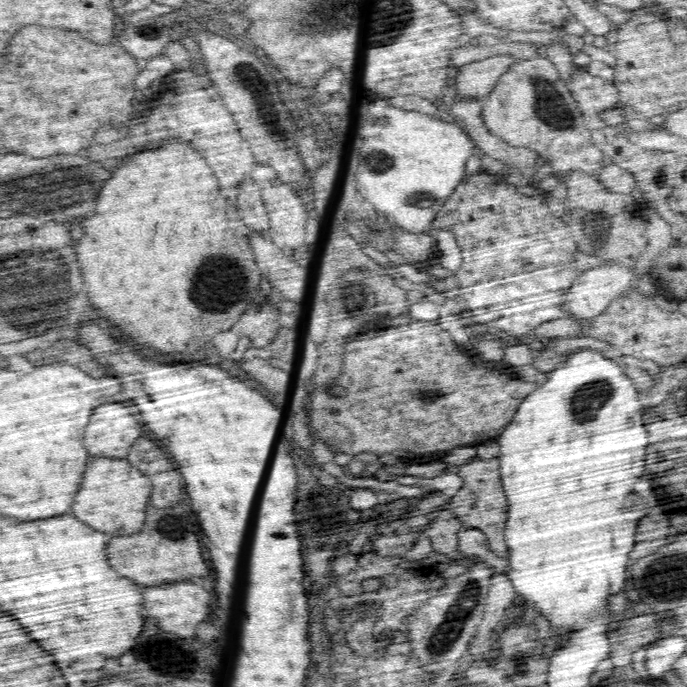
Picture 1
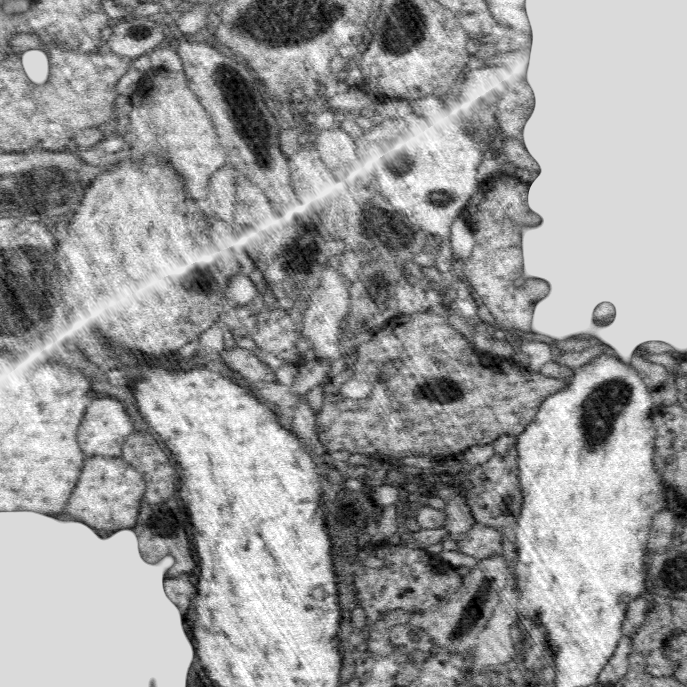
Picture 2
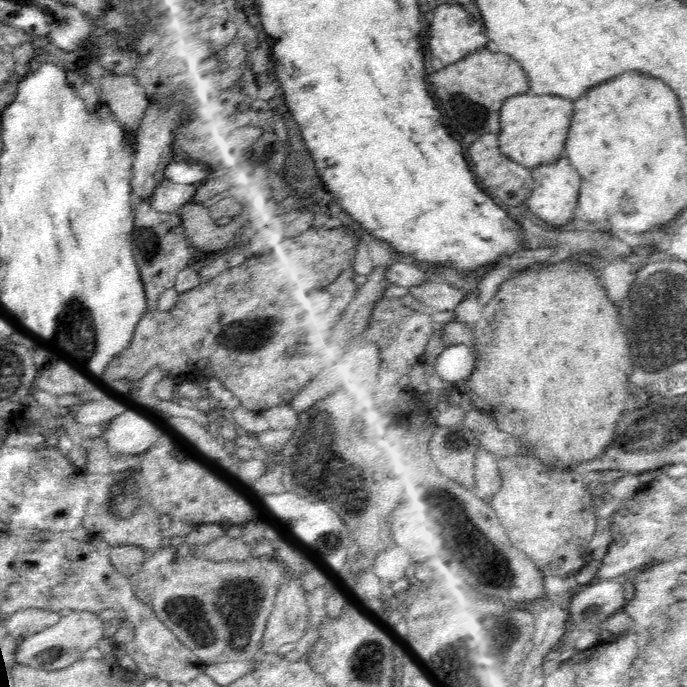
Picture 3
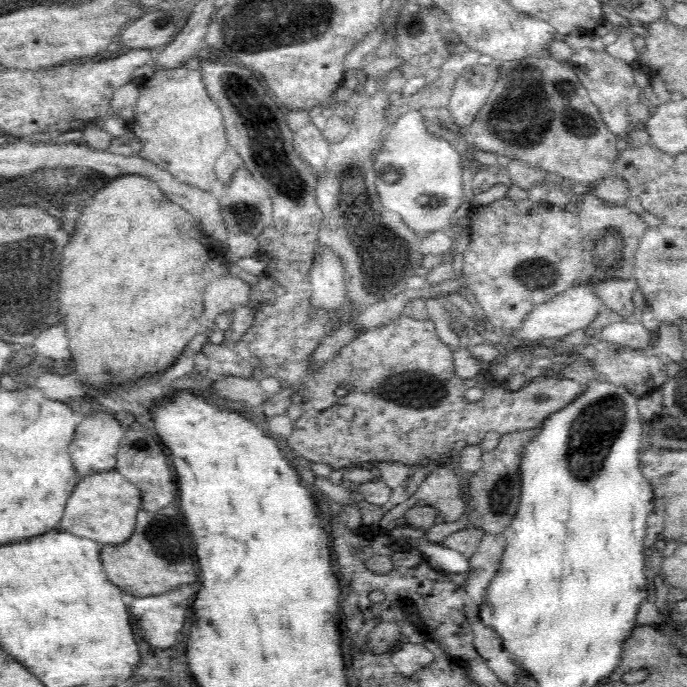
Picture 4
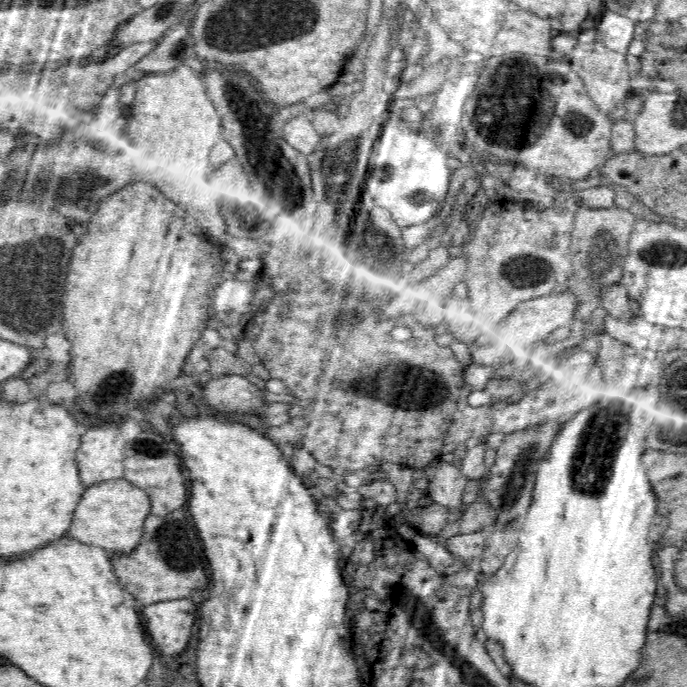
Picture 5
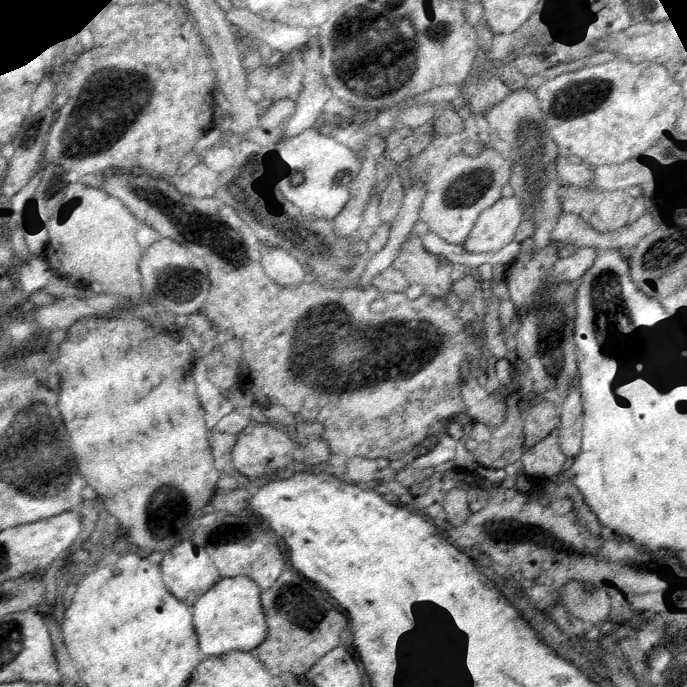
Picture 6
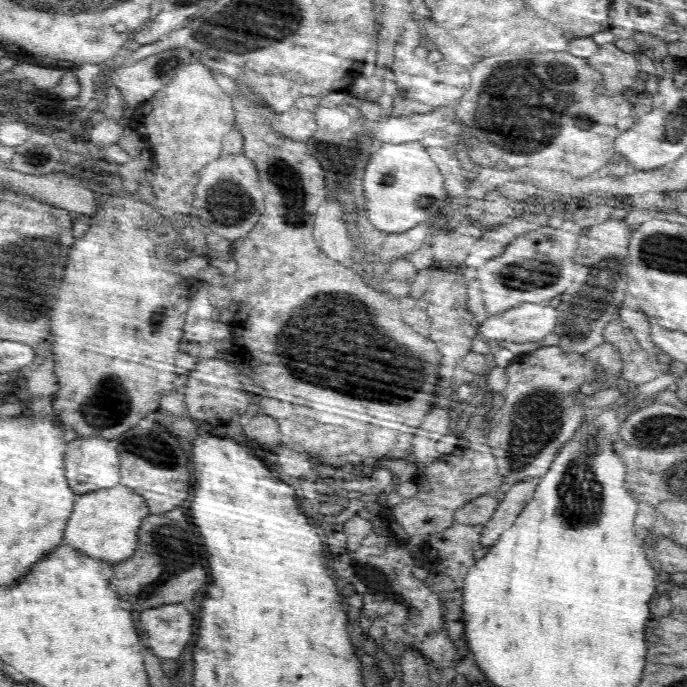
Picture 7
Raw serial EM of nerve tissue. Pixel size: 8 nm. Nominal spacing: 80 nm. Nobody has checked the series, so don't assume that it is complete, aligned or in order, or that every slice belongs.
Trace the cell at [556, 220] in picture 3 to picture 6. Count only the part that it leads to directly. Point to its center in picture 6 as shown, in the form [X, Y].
[187, 569]

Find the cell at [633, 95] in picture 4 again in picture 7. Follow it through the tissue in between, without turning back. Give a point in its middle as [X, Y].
[620, 69]

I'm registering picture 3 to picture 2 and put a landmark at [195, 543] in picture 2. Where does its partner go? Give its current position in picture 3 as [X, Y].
[439, 106]

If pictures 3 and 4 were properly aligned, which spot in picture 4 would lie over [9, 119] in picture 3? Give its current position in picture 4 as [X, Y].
[606, 656]

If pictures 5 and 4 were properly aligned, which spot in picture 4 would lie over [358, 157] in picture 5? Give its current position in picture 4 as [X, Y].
[365, 160]

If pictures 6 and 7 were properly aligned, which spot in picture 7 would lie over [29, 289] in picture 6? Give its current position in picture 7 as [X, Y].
[103, 134]

